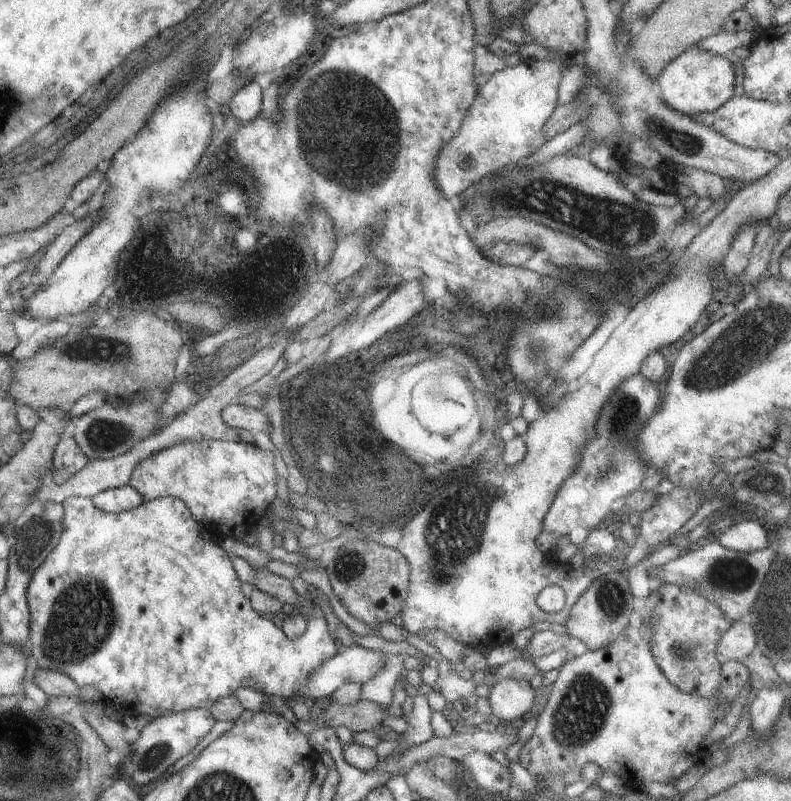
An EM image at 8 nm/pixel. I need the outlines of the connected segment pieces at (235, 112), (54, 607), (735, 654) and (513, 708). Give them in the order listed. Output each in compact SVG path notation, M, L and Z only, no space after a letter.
M247 81L233 96L228 98L225 103L226 112L238 118L241 123L260 116L261 91L257 82Z
M73 495L67 498L64 498L60 505L62 506L63 512L61 517L62 529L55 543L55 546L47 553L47 556L41 561L39 566L36 566L36 569L33 571L31 578L29 579L27 588L26 588L26 603L28 608L28 642L30 646L30 654L33 656L37 666L41 669L51 669L65 676L68 676L74 683L79 686L80 684L87 684L92 686L95 690L98 690L98 693L101 693L102 700L107 698L109 702L113 702L113 704L117 704L117 706L121 706L121 708L127 708L127 706L133 706L133 704L147 704L147 706L151 706L151 702L153 704L157 704L157 706L163 706L163 708L167 708L169 712L171 711L180 711L183 709L201 709L201 708L209 708L210 704L213 704L215 700L221 698L225 695L233 695L233 692L238 688L247 688L262 692L266 695L271 695L272 697L279 697L282 699L291 698L291 696L297 696L298 689L306 682L306 679L310 675L311 671L314 671L322 662L325 662L328 658L331 658L335 653L335 644L333 644L333 640L327 631L327 626L325 623L325 619L319 606L314 604L314 609L312 610L312 614L306 620L305 630L296 638L290 639L287 638L282 632L280 628L277 628L273 625L270 620L270 617L266 617L260 615L256 610L251 608L250 602L248 598L245 598L241 590L239 589L239 584L241 583L239 579L237 579L237 575L235 575L235 571L233 571L233 567L231 567L231 562L229 561L229 557L223 549L217 544L204 542L200 536L200 528L201 526L198 522L195 522L195 519L191 516L189 509L183 504L182 500L179 500L177 497L172 496L164 496L157 497L156 499L150 501L141 501L139 506L135 508L120 512L120 513L106 513L100 511L98 508L95 508L92 505L89 497L82 497L79 495Z
M747 619L735 621L719 639L714 648L715 658L722 665L734 660L742 661L755 650L756 638Z
M502 678L491 684L485 694L488 700L491 715L499 718L500 722L511 722L515 718L521 718L525 712L529 712L533 704L534 690L529 685L529 681L523 679Z

